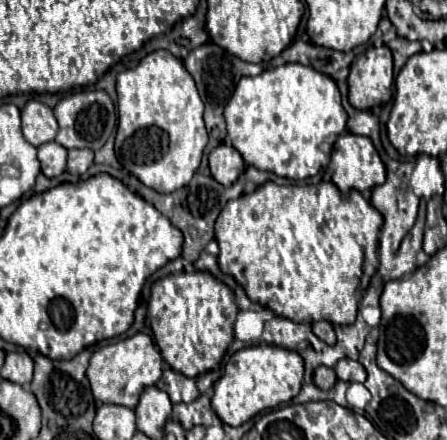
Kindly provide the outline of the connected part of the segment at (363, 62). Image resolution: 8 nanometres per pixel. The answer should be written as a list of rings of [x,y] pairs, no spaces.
[[[372,46],[350,66],[348,100],[358,110],[370,110],[392,100],[394,70],[388,46]]]

